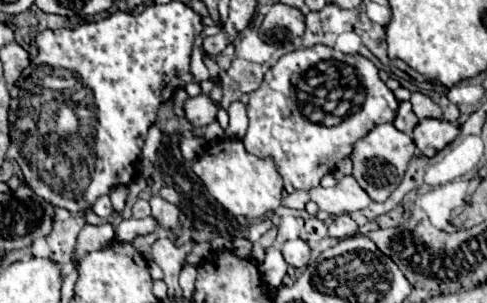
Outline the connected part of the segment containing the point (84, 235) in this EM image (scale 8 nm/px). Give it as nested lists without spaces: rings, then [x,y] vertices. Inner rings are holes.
[[[87,224],[79,232],[79,242],[77,242],[77,250],[75,250],[75,258],[73,260],[79,262],[87,252],[111,246],[113,238],[115,238],[115,230],[111,228],[111,224],[101,224],[101,226]]]

